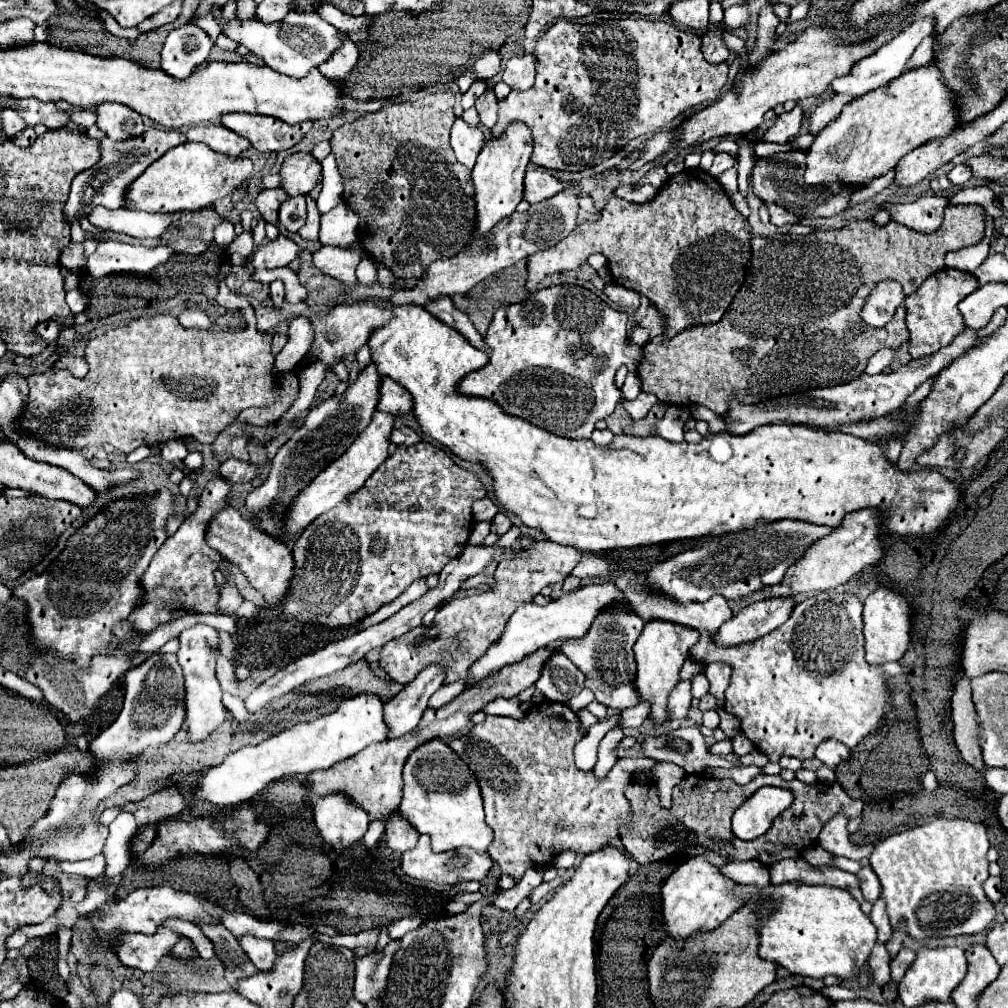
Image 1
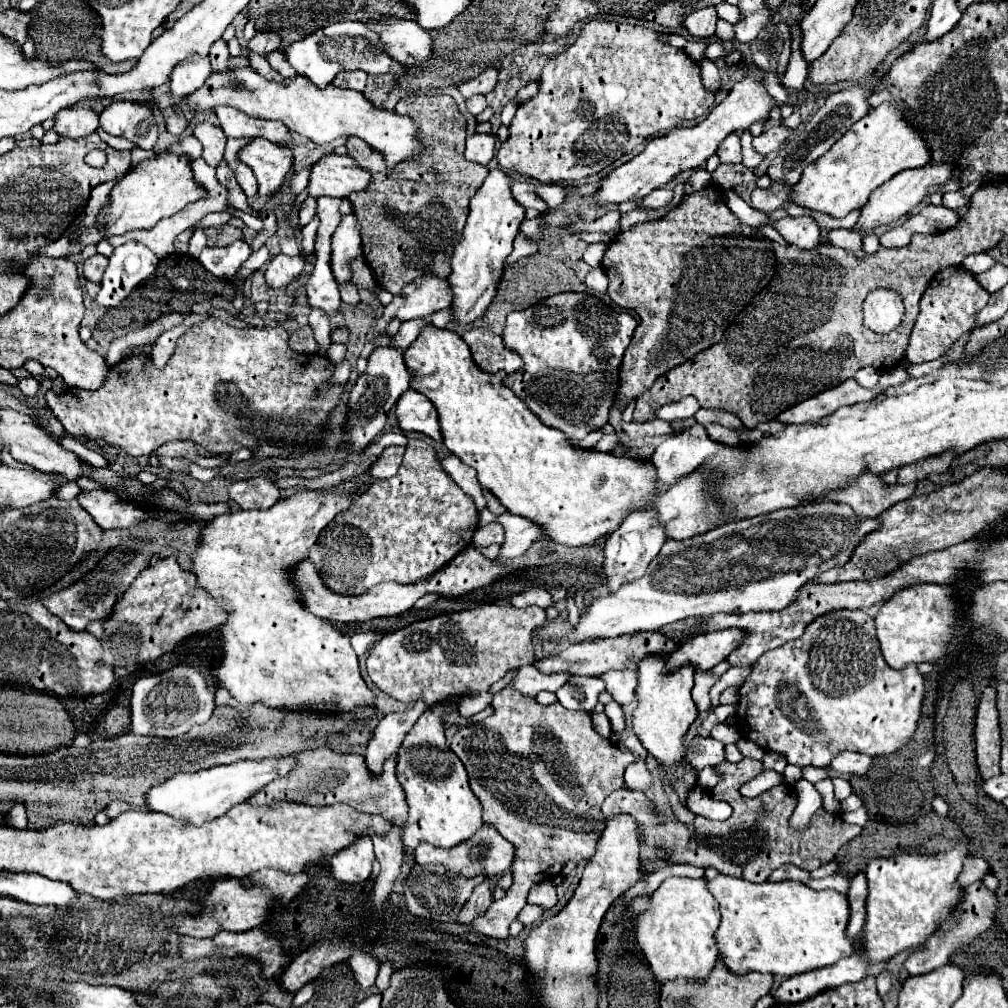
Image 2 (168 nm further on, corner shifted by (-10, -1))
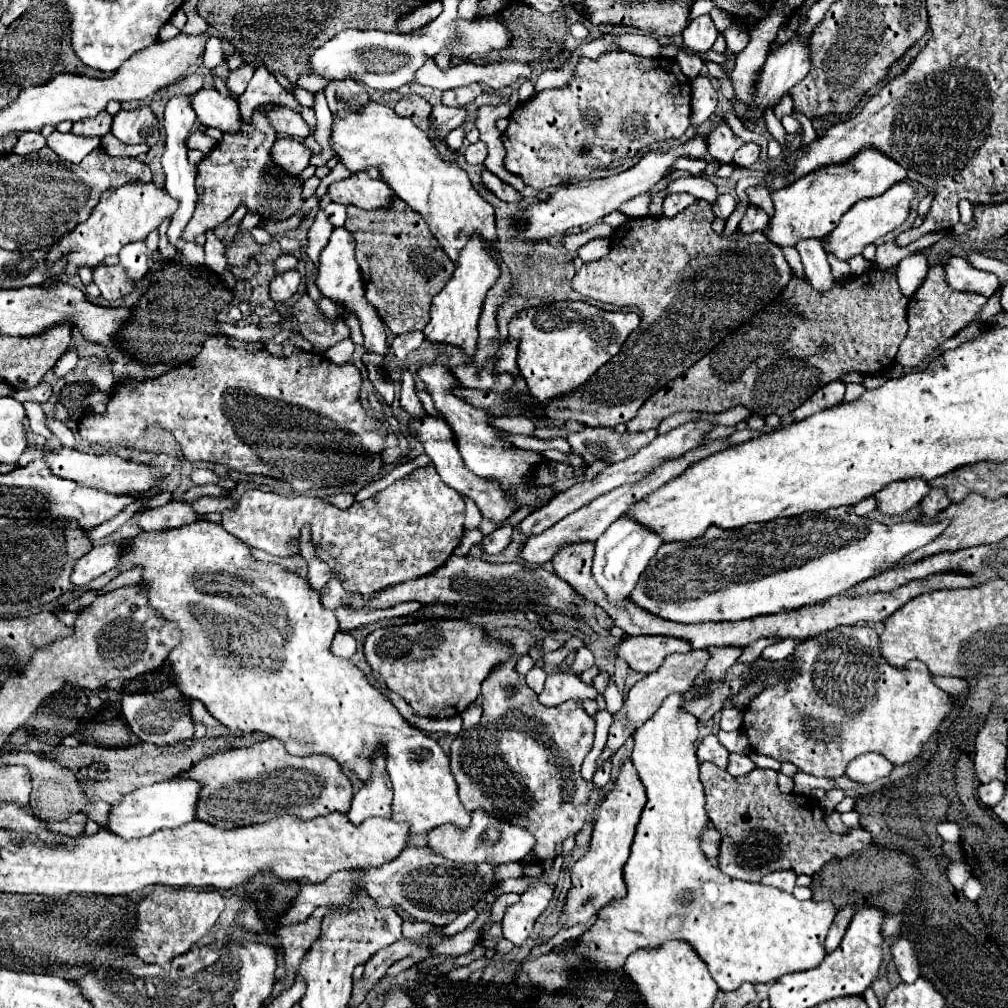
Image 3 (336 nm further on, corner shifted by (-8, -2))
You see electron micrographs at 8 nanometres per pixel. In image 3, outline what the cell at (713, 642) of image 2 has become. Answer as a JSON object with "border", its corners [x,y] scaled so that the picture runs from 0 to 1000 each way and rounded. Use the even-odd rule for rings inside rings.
{"border":[[[690,644],[690,646],[685,646],[685,648],[669,648],[669,650],[663,650],[659,654],[659,658],[645,670],[639,670],[623,688],[623,693],[619,695],[617,703],[609,709],[609,717],[605,721],[605,727],[603,727],[603,737],[599,741],[599,747],[597,751],[593,753],[593,759],[597,759],[599,753],[603,753],[605,749],[609,749],[617,739],[619,735],[643,713],[647,711],[647,707],[655,701],[655,697],[665,689],[665,688],[677,688],[677,686],[683,686],[685,680],[688,678],[688,674],[698,666],[700,658],[704,654],[704,648],[702,644]]]}

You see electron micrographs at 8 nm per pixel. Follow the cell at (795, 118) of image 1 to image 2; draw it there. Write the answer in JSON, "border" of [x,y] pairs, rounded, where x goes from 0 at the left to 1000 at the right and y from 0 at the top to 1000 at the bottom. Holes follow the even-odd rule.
{"border":[[[766,125],[766,127],[760,127],[754,135],[750,135],[746,139],[746,145],[752,153],[760,155],[760,153],[772,149],[778,143],[778,139],[782,139],[784,133],[786,133],[786,129],[782,129],[778,125]]]}

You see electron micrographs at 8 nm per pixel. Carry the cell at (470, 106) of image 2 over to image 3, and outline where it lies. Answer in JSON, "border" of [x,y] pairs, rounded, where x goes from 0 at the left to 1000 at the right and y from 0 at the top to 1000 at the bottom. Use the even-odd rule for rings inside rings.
{"border":[[[433,104],[429,108],[429,124],[435,128],[435,136],[444,134],[448,128],[460,122],[464,116],[462,106],[444,106],[444,104]]]}

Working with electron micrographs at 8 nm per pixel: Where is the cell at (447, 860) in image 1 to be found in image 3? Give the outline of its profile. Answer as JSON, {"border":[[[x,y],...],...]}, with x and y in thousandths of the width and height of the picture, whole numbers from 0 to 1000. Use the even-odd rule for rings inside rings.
{"border":[[[472,805],[472,807],[468,807],[468,816],[462,824],[452,822],[450,818],[438,818],[437,822],[429,822],[429,826],[425,826],[423,840],[427,840],[433,848],[438,848],[438,850],[442,850],[446,854],[454,854],[454,856],[498,858],[498,856],[518,854],[530,840],[530,830],[512,818],[504,818],[502,814],[492,814],[492,813],[484,811],[480,805]]]}

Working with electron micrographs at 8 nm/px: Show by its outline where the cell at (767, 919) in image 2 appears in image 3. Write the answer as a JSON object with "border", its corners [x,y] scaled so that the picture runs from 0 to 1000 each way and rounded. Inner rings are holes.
{"border":[[[667,688],[667,689],[663,689],[663,691],[659,693],[659,697],[653,701],[653,705],[651,705],[637,721],[631,723],[631,727],[629,727],[627,757],[629,757],[629,761],[631,761],[631,765],[633,765],[633,769],[635,769],[635,773],[637,773],[637,777],[639,777],[639,781],[641,781],[643,797],[641,797],[641,801],[639,801],[639,805],[637,805],[637,811],[635,811],[635,816],[633,816],[633,822],[631,822],[631,828],[629,828],[627,844],[625,844],[625,850],[623,850],[623,854],[621,854],[621,858],[619,858],[619,874],[621,874],[623,886],[621,886],[621,890],[617,890],[617,892],[613,892],[613,894],[607,894],[607,896],[603,896],[599,902],[595,902],[595,906],[593,906],[595,912],[593,912],[577,930],[573,930],[575,938],[563,947],[563,951],[558,951],[558,949],[546,947],[546,945],[544,945],[544,947],[538,947],[538,949],[534,949],[534,951],[530,951],[530,949],[520,951],[520,953],[516,955],[516,965],[514,965],[514,971],[512,971],[512,975],[514,975],[516,979],[526,977],[526,979],[536,979],[536,981],[540,981],[540,983],[558,983],[558,981],[565,979],[565,973],[563,973],[563,971],[565,971],[565,963],[577,961],[577,949],[583,953],[579,959],[591,959],[591,961],[609,963],[609,961],[615,961],[615,959],[621,955],[621,949],[623,949],[625,945],[629,945],[631,941],[635,941],[635,939],[647,941],[647,939],[655,938],[655,936],[661,934],[661,932],[683,932],[683,934],[687,936],[687,939],[694,945],[694,949],[698,951],[698,955],[702,957],[704,967],[708,969],[708,973],[712,975],[712,979],[714,979],[716,983],[728,983],[728,981],[732,981],[738,973],[748,975],[748,977],[752,977],[752,975],[768,975],[770,971],[774,971],[774,969],[780,967],[780,965],[808,961],[810,957],[813,957],[813,955],[817,953],[817,949],[819,949],[817,932],[819,932],[821,922],[823,922],[823,918],[825,918],[825,914],[827,914],[827,910],[829,910],[829,900],[827,900],[825,894],[808,894],[808,892],[792,894],[788,888],[784,888],[784,886],[780,886],[780,884],[774,884],[774,882],[770,882],[770,880],[762,880],[762,878],[756,878],[756,876],[742,876],[742,874],[736,874],[736,872],[726,872],[726,870],[718,868],[712,860],[706,860],[706,858],[702,856],[702,852],[698,850],[698,846],[694,846],[696,842],[694,842],[694,838],[692,838],[692,830],[694,830],[694,826],[700,822],[702,809],[700,809],[700,803],[698,803],[698,785],[696,785],[696,777],[694,777],[694,773],[692,773],[692,753],[690,753],[690,731],[692,731],[692,723],[690,723],[690,717],[692,717],[690,711],[679,703],[679,689],[677,689],[677,688]],[[679,882],[687,882],[687,884],[688,884],[688,892],[687,892],[683,898],[673,898],[671,894],[673,894],[673,890],[677,888]]]}

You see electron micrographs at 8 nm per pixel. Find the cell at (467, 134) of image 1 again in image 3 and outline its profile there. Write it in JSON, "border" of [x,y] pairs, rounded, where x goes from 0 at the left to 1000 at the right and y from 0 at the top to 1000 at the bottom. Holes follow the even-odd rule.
{"border":[[[474,140],[474,142],[466,144],[466,146],[462,148],[460,156],[462,156],[462,160],[464,160],[464,162],[468,162],[468,164],[478,162],[478,160],[482,158],[482,144],[480,144],[478,140]]]}

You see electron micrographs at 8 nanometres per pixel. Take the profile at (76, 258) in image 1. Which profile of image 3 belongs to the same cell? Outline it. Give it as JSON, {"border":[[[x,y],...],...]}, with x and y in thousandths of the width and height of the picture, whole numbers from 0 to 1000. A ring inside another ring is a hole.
{"border":[[[97,263],[93,267],[93,281],[101,289],[101,295],[107,299],[115,299],[129,291],[129,279],[121,263]]]}

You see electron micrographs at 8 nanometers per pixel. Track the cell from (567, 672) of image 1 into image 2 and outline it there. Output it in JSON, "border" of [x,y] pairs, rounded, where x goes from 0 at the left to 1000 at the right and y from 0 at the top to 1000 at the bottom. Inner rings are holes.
{"border":[[[567,671],[554,687],[554,696],[563,704],[587,706],[593,698],[593,688],[601,685],[597,673],[589,671]]]}

